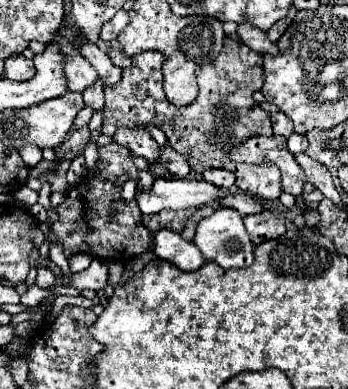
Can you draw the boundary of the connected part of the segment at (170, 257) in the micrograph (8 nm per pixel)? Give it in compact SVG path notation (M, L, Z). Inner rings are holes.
M166 228L154 234L154 254L184 272L194 272L206 262L192 242Z

